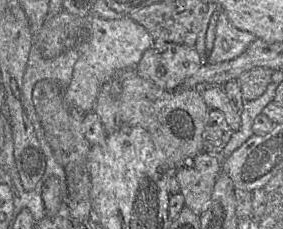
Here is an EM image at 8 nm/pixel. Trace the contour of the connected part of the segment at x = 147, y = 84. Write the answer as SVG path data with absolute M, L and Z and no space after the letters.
M138 75L125 78L121 86L120 110L123 125L146 130L172 171L202 152L202 136L211 109L201 93L195 89L165 90Z

